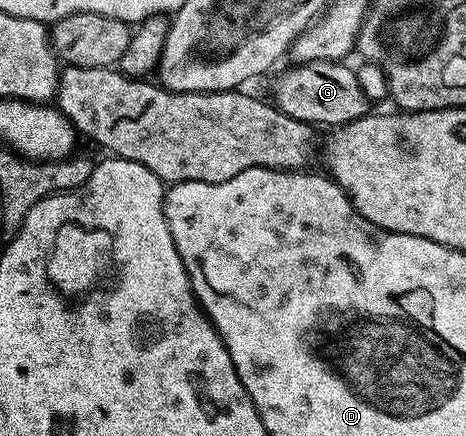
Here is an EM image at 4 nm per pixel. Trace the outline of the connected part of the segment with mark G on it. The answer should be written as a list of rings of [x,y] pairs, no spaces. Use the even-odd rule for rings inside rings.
[[[338,61],[303,63],[284,72],[274,83],[275,106],[296,120],[315,126],[342,126],[369,114],[372,103],[359,87],[357,72]]]

